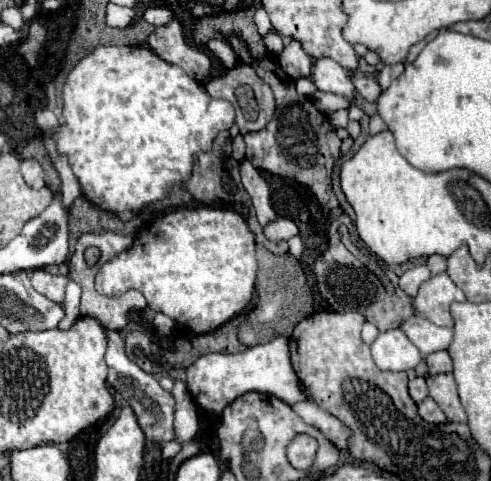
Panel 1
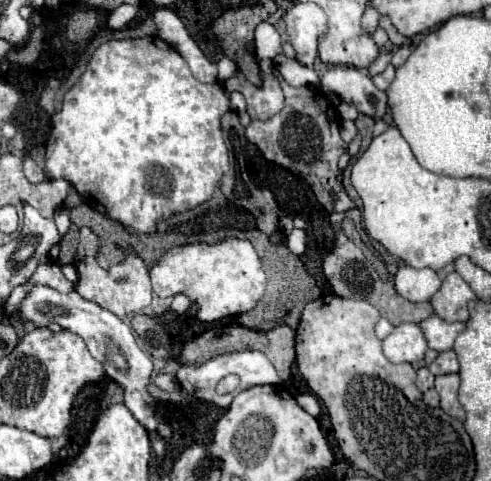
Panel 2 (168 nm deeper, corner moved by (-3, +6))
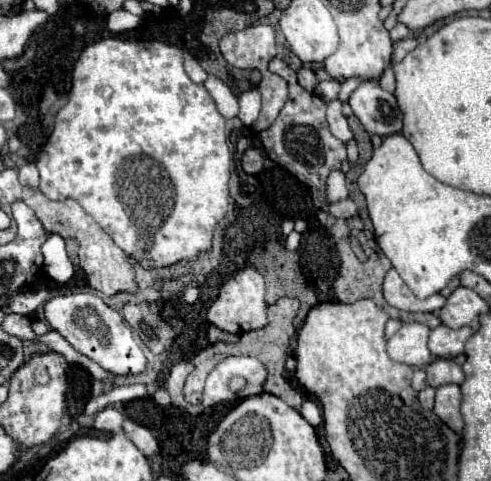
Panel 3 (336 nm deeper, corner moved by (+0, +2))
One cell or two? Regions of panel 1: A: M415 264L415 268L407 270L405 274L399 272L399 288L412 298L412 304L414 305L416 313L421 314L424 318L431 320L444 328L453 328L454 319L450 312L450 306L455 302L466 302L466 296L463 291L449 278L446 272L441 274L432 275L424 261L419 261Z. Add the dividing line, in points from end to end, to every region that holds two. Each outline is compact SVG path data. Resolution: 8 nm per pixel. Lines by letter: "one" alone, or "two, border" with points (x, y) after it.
A: two, border (432, 276), (419, 287), (412, 298)

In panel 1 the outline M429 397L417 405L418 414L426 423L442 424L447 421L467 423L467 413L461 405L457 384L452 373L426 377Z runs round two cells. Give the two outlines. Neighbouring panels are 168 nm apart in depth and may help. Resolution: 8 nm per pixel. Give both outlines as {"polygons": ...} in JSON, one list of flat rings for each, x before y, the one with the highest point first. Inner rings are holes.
{"polygons":[[[441,373,426,377,429,397,433,398,447,416,448,421,467,423,467,413,461,405,457,384,452,373]],[[431,397,425,398,423,402,417,405,417,408,419,416,426,420,426,423,442,424,448,421,447,416,445,416,437,402]]]}

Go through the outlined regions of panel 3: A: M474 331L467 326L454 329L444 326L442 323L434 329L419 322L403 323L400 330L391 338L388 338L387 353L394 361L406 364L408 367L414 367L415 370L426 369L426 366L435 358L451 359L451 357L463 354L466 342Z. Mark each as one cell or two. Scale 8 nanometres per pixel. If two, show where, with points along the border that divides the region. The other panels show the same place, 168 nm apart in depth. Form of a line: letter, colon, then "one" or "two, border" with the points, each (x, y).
A: two, border (432, 329), (428, 335), (427, 347), (435, 357)

